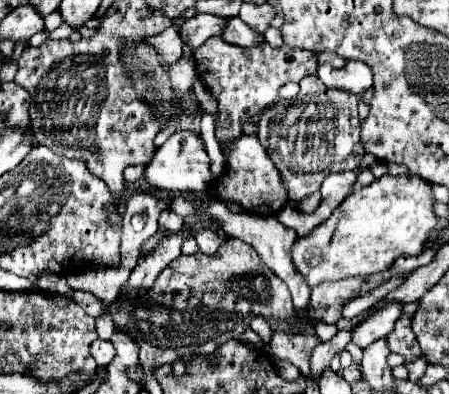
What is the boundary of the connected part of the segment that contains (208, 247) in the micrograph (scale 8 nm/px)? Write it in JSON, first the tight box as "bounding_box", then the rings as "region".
{"bounding_box":[195,229,225,255],"region":[[[201,229],[201,231],[197,231],[195,239],[197,239],[197,243],[199,243],[199,251],[203,251],[205,255],[217,253],[217,249],[221,247],[221,243],[225,241],[223,237],[217,235],[215,229]]]}

